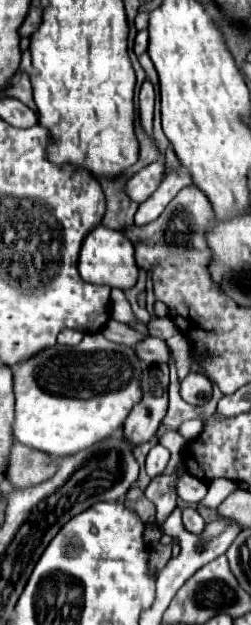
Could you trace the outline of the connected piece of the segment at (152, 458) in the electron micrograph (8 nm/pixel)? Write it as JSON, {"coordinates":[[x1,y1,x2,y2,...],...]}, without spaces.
{"coordinates":[[157,444,157,446,153,446,151,452,147,454,145,470,147,470,147,474,153,478,153,476,157,476,157,474,161,474,161,472,165,470,167,462,169,462,169,450,163,448,161,444]]}

